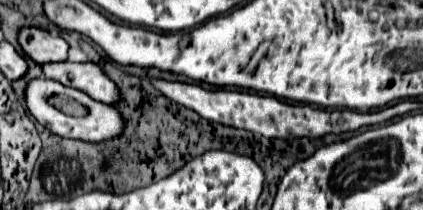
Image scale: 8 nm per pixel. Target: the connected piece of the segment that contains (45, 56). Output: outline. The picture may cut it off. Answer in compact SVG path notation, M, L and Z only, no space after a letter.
M22 26L18 32L20 48L38 64L66 60L68 44L60 36L50 36L50 32L36 26Z

